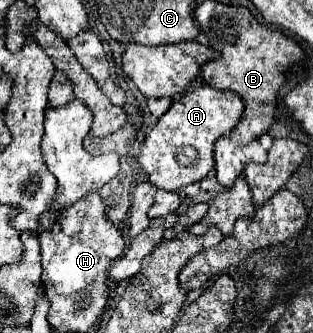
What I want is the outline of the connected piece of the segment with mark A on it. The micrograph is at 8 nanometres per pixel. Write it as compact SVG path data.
M201 85L183 99L175 101L163 117L159 117L153 131L145 137L141 145L139 165L149 175L149 181L159 189L179 191L189 183L201 181L215 165L213 143L227 131L231 131L243 115L243 101L233 91L213 89L211 85Z

